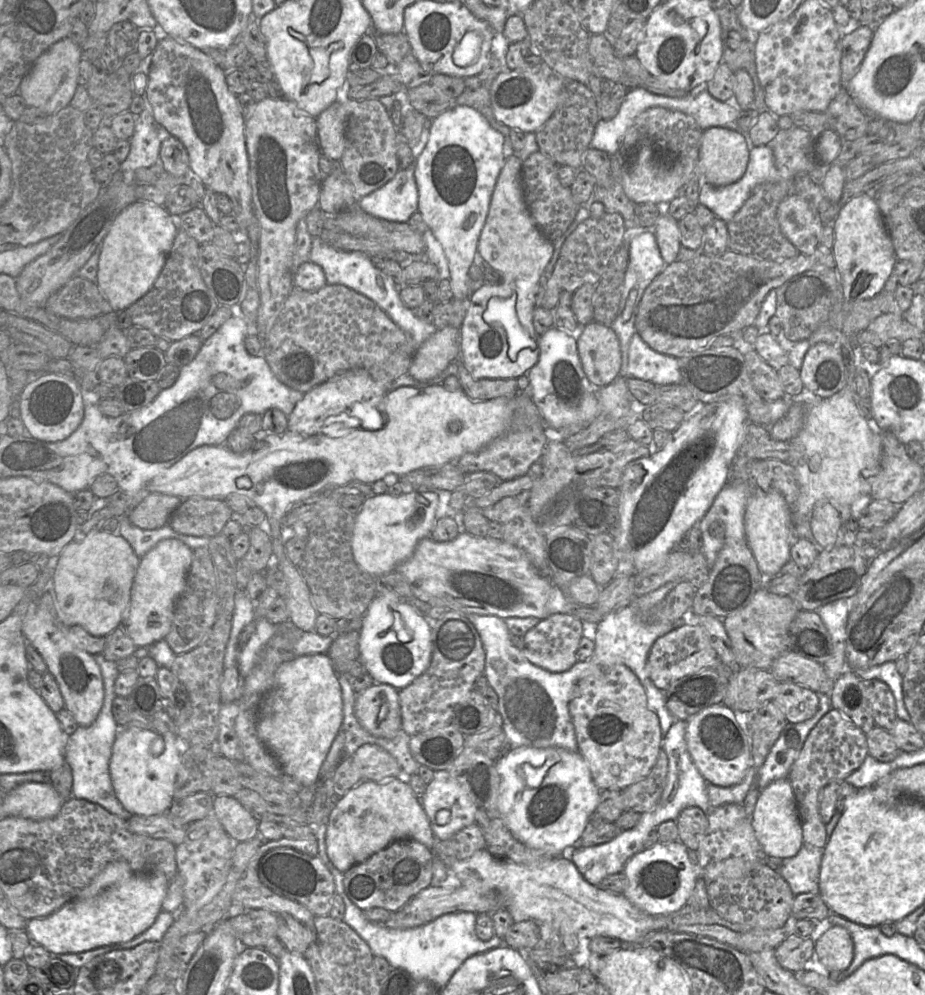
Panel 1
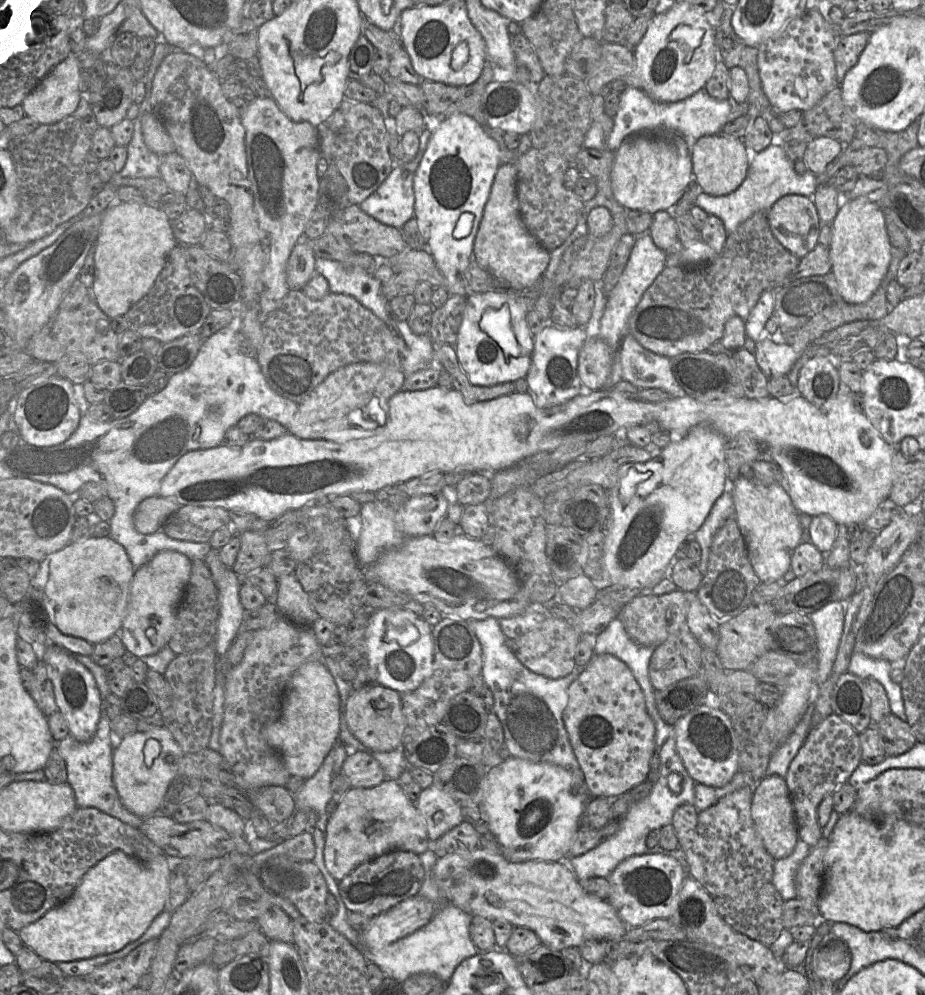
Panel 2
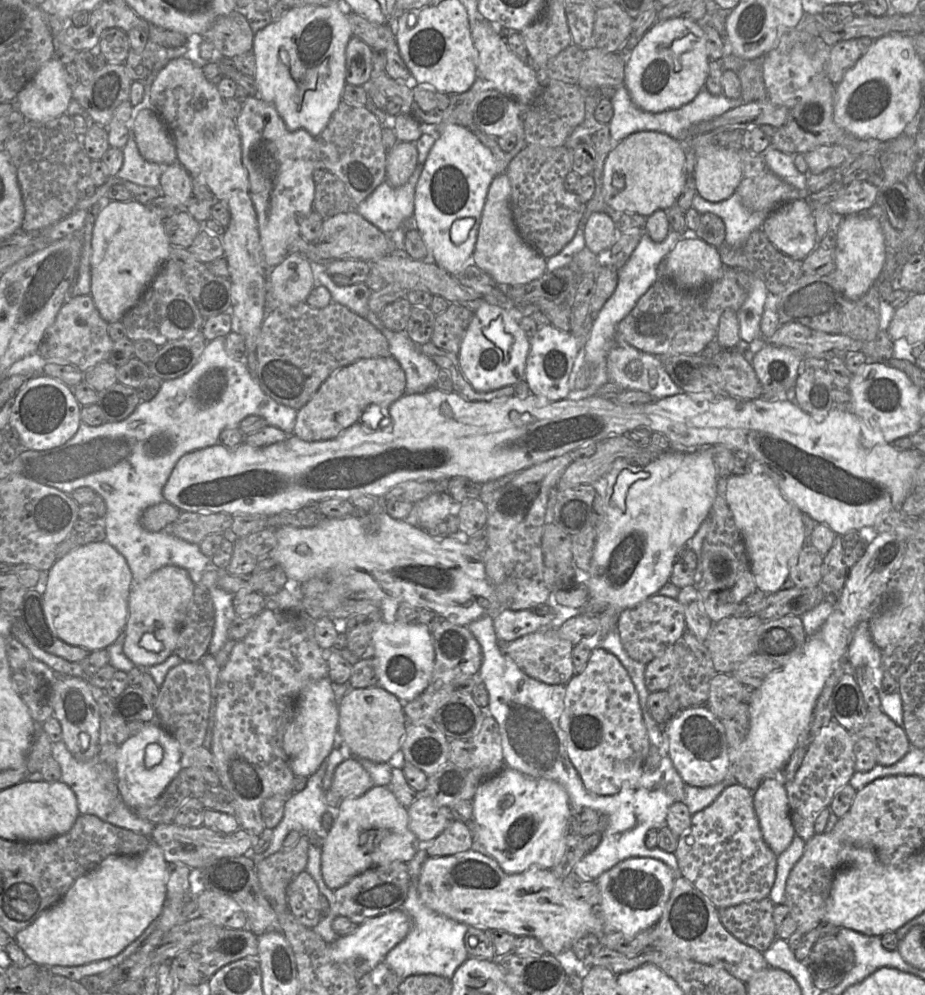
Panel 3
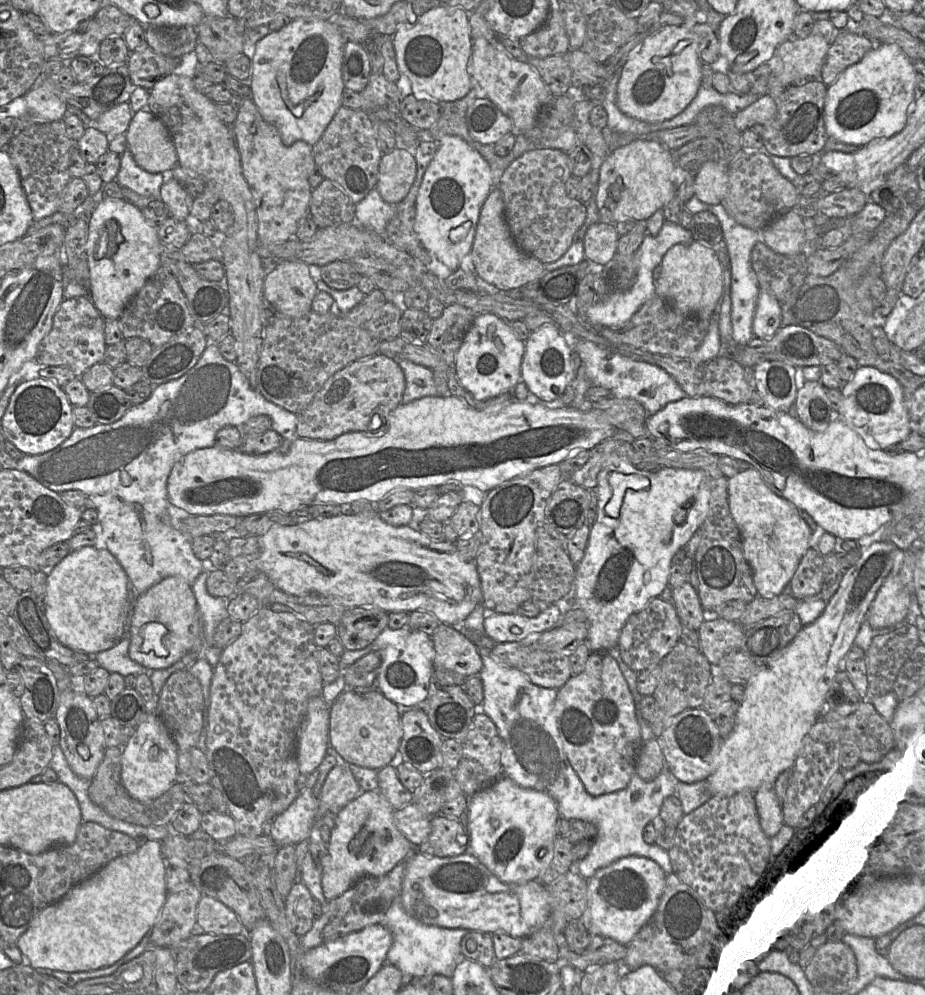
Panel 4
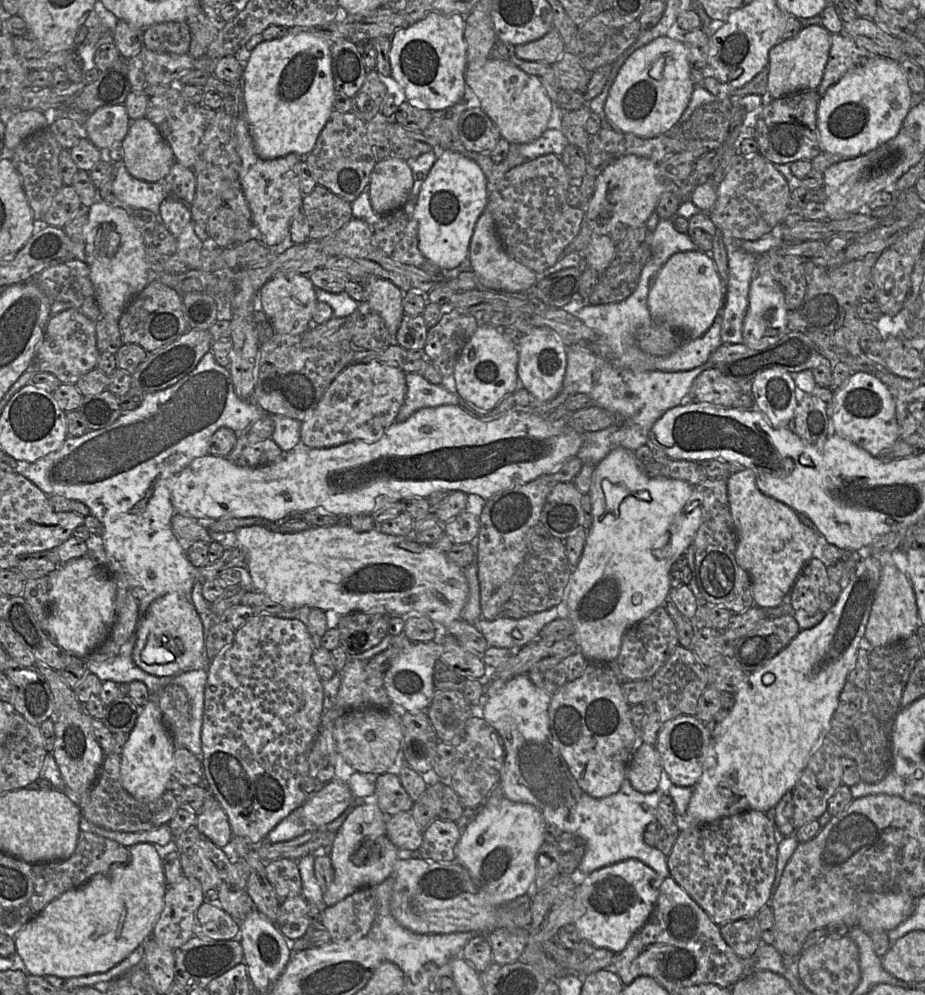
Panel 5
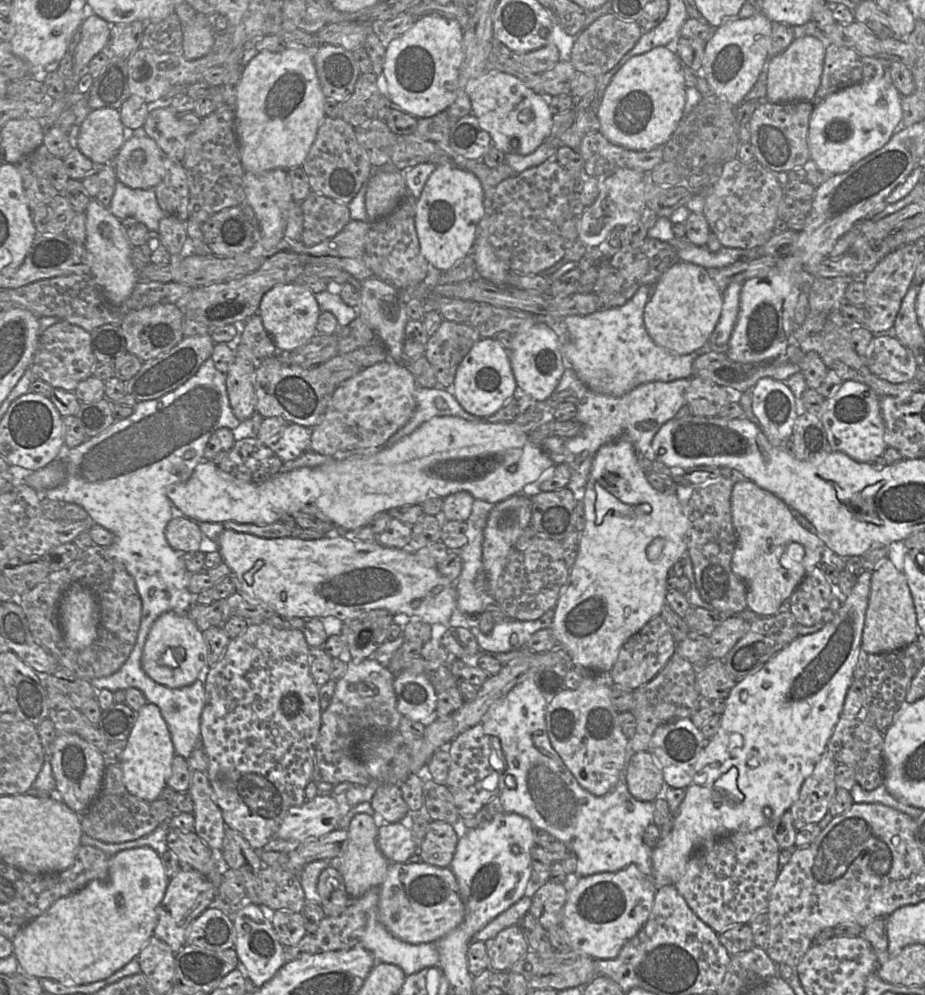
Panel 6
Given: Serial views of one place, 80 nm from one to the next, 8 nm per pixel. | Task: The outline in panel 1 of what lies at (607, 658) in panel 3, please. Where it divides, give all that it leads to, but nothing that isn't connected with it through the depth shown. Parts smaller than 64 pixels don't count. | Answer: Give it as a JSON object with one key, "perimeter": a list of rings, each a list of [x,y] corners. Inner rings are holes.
{"perimeter":[[[624,664],[615,665],[610,672],[600,676],[588,676],[581,679],[575,688],[574,695],[569,703],[569,712],[575,728],[578,752],[587,762],[595,785],[601,790],[623,791],[631,785],[645,778],[654,766],[658,754],[662,749],[663,735],[658,716],[649,708],[644,687],[637,676]]]}

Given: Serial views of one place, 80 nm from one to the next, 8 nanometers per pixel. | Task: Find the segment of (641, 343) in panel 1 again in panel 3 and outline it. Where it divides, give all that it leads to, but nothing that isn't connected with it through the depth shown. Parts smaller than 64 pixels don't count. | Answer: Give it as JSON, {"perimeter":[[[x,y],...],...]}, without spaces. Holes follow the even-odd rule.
{"perimeter":[[[615,339],[607,354],[607,374],[609,381],[625,390],[640,390],[649,393],[654,400],[685,393],[667,373],[658,356],[641,351],[621,339]]]}

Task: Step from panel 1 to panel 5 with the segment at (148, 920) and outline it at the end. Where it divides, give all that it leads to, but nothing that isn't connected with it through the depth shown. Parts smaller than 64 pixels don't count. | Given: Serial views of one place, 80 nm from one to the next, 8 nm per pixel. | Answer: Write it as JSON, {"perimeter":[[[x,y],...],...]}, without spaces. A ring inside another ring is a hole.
{"perimeter":[[[139,843],[128,848],[129,861],[113,865],[109,872],[94,875],[81,886],[63,893],[32,918],[14,937],[16,953],[32,976],[61,978],[104,973],[127,958],[152,935],[167,890],[162,860],[156,847]]]}

